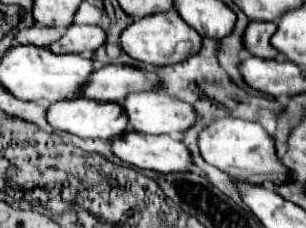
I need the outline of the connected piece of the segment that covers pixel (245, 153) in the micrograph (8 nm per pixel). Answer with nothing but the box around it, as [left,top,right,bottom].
[198,117,288,185]

